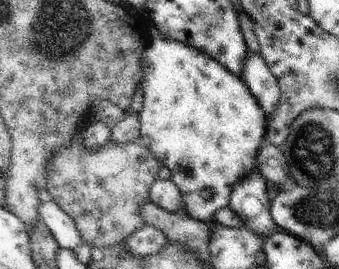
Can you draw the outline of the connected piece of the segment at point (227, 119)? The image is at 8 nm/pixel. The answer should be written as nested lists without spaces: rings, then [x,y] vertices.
[[[150,25],[150,38],[146,40],[147,47],[143,54],[143,71],[144,76],[139,84],[143,88],[143,107],[139,112],[141,122],[141,135],[138,139],[142,144],[146,144],[150,150],[156,155],[156,158],[161,162],[161,166],[166,166],[171,172],[171,181],[180,189],[184,199],[184,212],[194,220],[199,220],[202,223],[208,223],[210,231],[216,233],[219,226],[218,222],[214,222],[214,213],[221,208],[229,206],[229,198],[231,197],[234,187],[236,187],[245,177],[252,175],[257,170],[257,156],[259,150],[265,145],[267,116],[256,97],[248,90],[246,83],[241,79],[240,75],[230,72],[224,68],[219,62],[210,58],[207,54],[197,51],[194,47],[166,40],[160,31]]]

